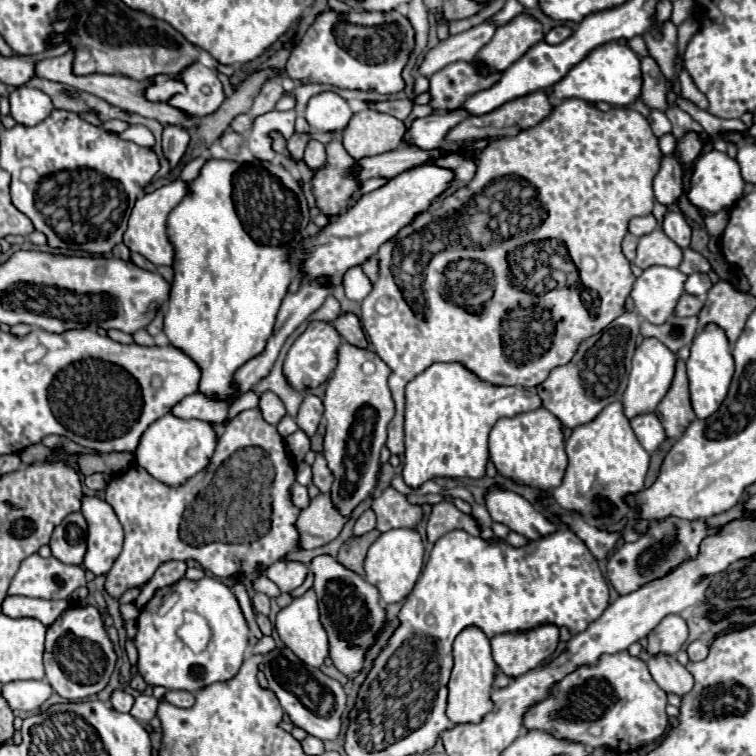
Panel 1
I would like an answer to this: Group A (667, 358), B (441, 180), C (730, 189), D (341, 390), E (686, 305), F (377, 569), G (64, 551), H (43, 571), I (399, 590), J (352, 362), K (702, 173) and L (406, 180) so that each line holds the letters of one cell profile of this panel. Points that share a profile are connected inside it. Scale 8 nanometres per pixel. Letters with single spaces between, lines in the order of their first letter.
A
B L
C K
D J
E
F I
G
H

